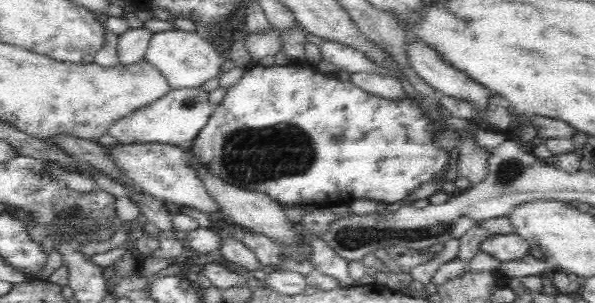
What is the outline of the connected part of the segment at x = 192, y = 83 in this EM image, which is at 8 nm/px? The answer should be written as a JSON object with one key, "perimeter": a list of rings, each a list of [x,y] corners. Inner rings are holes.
{"perimeter":[[[171,29],[152,33],[144,61],[151,64],[167,79],[171,89],[197,89],[206,81],[215,78],[221,72],[221,65],[228,58],[226,54],[218,52],[211,39],[203,39],[197,32]]]}

